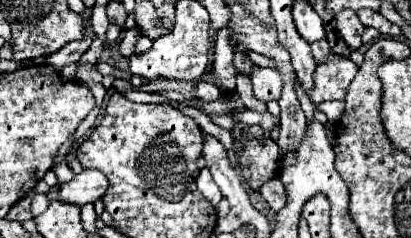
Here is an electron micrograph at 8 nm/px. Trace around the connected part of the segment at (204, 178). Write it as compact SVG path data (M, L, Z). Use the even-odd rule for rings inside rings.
M204 167L204 169L200 171L196 185L198 185L198 191L200 191L214 207L218 207L218 203L220 203L220 199L222 199L222 191L220 191L220 187L214 183L208 167Z

